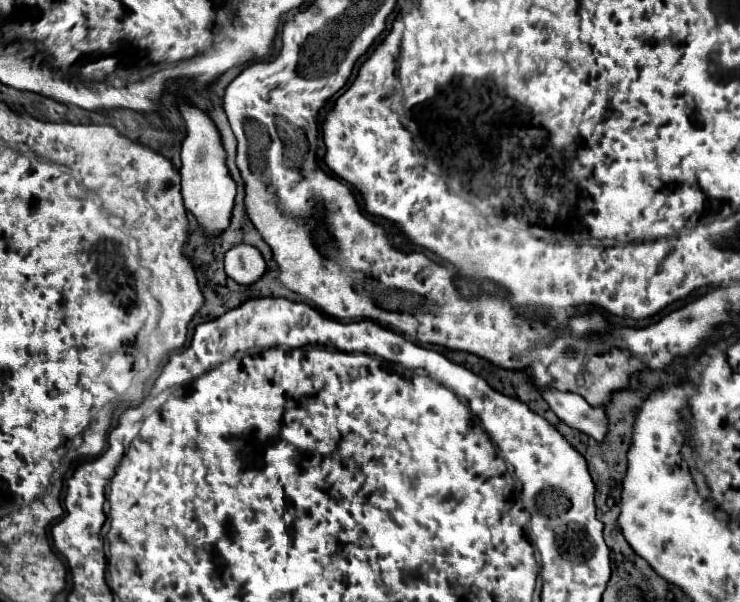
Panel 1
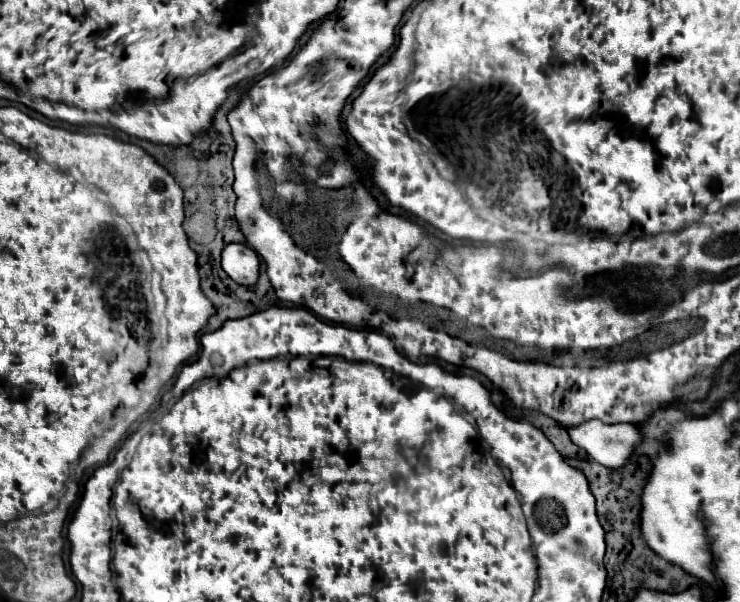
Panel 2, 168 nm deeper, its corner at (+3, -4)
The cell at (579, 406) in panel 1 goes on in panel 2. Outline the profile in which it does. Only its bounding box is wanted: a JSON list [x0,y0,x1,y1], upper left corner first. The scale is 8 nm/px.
[568,420,640,468]

